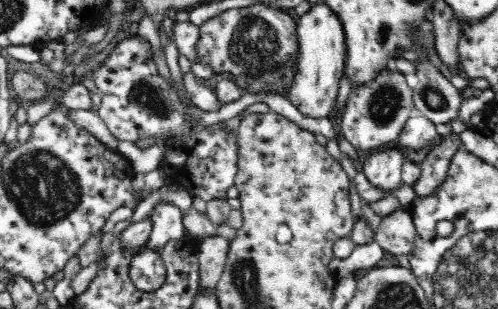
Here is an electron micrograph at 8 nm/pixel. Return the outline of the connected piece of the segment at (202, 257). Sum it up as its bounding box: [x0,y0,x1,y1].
[198,236,229,292]

